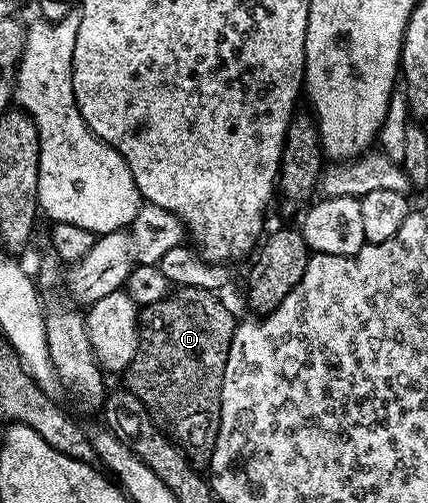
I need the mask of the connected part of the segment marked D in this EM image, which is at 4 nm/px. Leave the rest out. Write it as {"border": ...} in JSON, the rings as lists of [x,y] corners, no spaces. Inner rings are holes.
{"border":[[[181,286],[170,296],[162,298],[157,304],[142,307],[139,351],[125,371],[125,377],[127,377],[127,382],[125,382],[126,389],[131,390],[133,396],[137,396],[137,400],[141,400],[145,404],[145,408],[149,412],[151,419],[158,424],[159,429],[162,430],[175,445],[181,448],[183,455],[187,457],[188,460],[191,461],[192,466],[196,468],[210,467],[213,448],[217,444],[217,432],[221,424],[221,384],[225,376],[225,360],[229,360],[229,348],[231,347],[231,341],[235,335],[235,327],[237,325],[237,317],[235,318],[234,312],[218,297],[220,297],[220,295],[214,290],[202,290],[199,287]]]}

